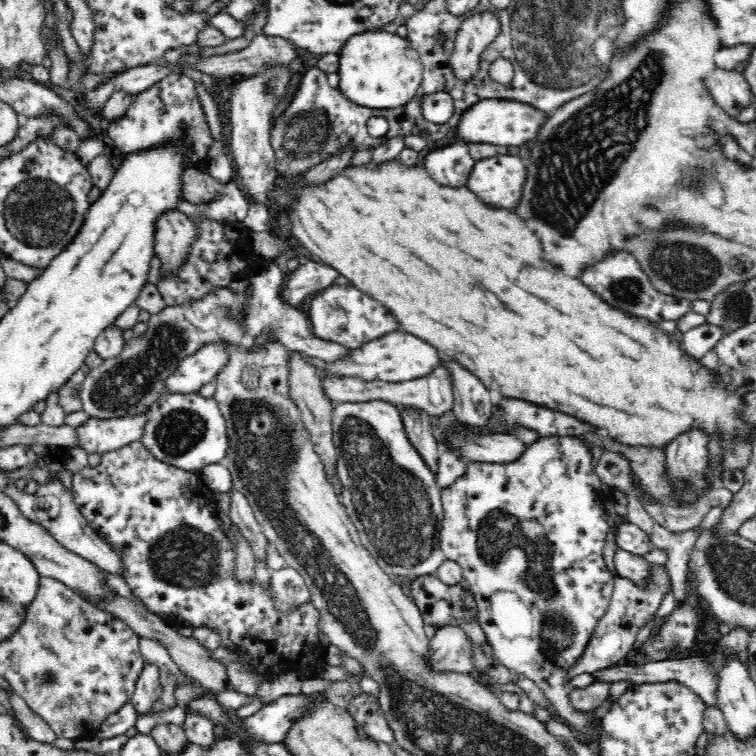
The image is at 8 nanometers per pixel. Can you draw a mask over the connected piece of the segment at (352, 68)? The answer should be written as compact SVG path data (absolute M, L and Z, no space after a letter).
M392 27L348 38L338 55L338 88L360 106L386 110L400 108L416 96L422 84L424 67L420 53L408 38L398 35Z

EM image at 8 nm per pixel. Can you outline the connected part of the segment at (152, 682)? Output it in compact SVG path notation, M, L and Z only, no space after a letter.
M144 661L131 702L143 716L150 713L153 704L159 700L161 694L160 670L154 664Z

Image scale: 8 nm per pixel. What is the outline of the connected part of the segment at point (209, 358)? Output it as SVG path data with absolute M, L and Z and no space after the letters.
M220 339L203 344L196 352L185 356L178 364L176 372L166 378L168 392L196 393L220 374L220 370L230 362L227 340Z

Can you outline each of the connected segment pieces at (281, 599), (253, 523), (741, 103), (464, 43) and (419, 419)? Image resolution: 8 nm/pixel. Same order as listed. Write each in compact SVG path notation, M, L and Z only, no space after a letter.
M283 566L281 569L271 570L270 575L272 593L280 609L295 607L310 598L304 577L294 567Z
M234 484L227 490L227 493L230 497L228 514L231 522L238 525L242 529L242 533L248 537L248 541L252 543L255 560L258 560L258 558L266 560L266 554L268 554L267 551L270 546L268 546L267 538L256 520L246 495L238 491Z
M715 66L703 76L703 83L715 102L720 103L732 116L738 116L739 110L750 105L753 93L742 74Z
M483 10L470 15L458 30L449 67L462 82L472 82L480 70L480 54L502 34L500 19L494 11Z
M404 405L398 407L409 441L435 473L442 450L434 434L432 415L420 407Z

